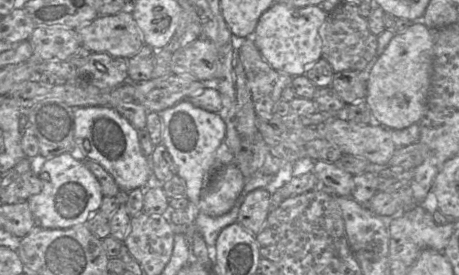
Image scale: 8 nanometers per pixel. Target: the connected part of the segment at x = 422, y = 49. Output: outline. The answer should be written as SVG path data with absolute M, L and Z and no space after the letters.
M422 20L391 39L373 65L367 81L365 102L374 123L396 130L419 124L425 114L430 90L433 45L433 31Z

